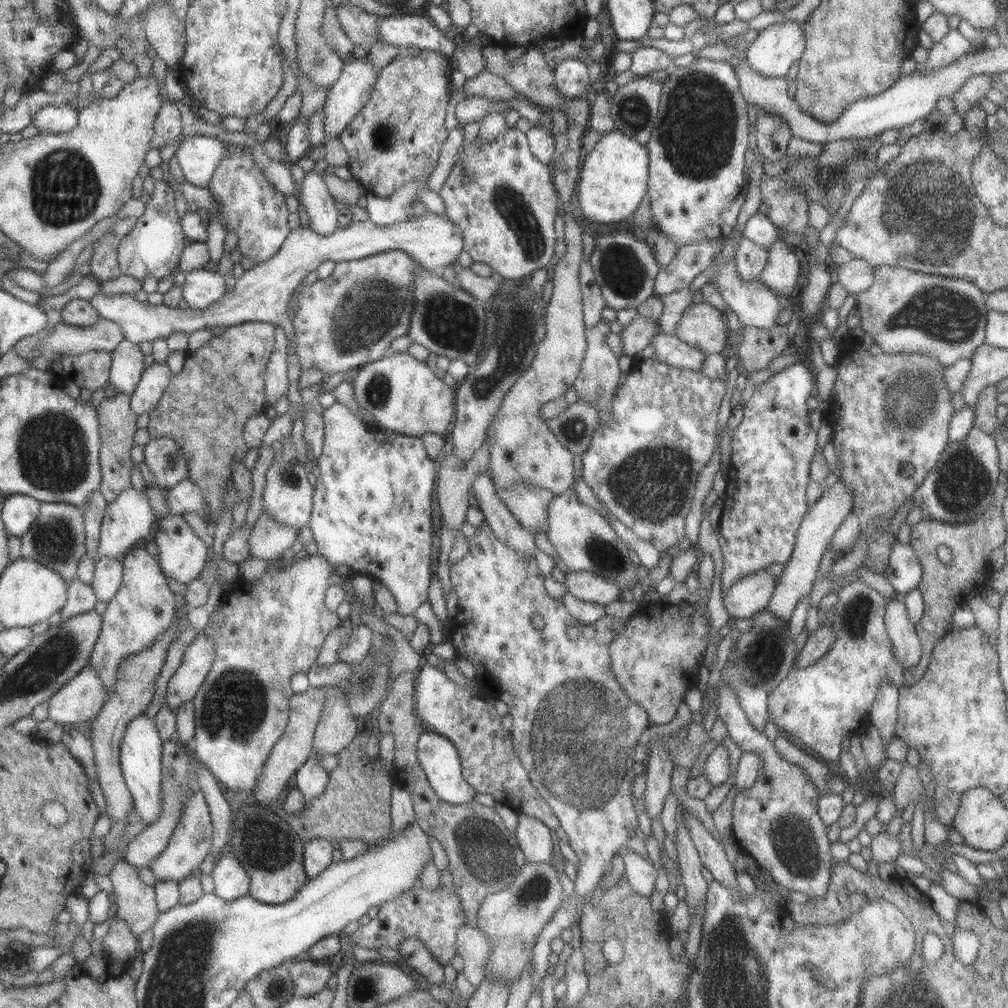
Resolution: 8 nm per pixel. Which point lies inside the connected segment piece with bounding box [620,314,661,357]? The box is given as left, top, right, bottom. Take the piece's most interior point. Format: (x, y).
(638, 334)

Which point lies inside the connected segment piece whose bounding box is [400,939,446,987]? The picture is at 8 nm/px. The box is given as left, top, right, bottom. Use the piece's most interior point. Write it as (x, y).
(419, 957)

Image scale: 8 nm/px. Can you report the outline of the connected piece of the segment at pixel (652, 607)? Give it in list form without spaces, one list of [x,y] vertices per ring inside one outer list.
[[[665,601],[661,604],[652,602],[640,605],[609,644],[610,670],[625,695],[647,712],[651,725],[668,724],[674,718],[678,706],[685,702],[686,693],[691,688],[697,688],[701,656],[709,646],[709,634],[707,618],[702,616],[697,605],[684,601],[678,605]]]

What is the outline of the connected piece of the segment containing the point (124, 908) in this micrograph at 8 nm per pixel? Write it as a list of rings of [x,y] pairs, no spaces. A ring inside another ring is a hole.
[[[120,861],[111,872],[118,902],[118,916],[128,921],[138,937],[153,930],[160,915],[156,886],[150,886],[142,880],[140,870],[128,861]]]

